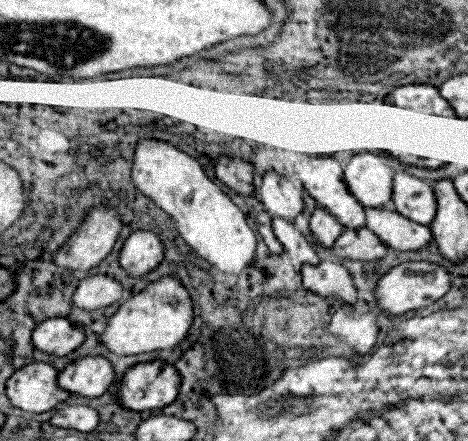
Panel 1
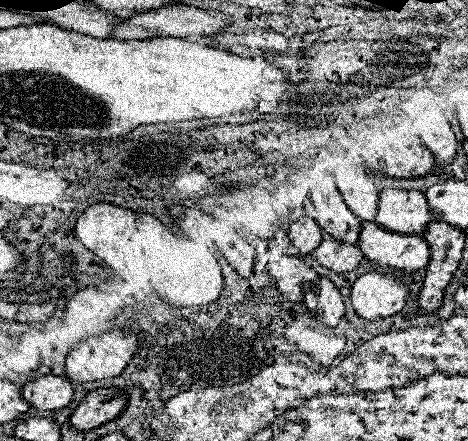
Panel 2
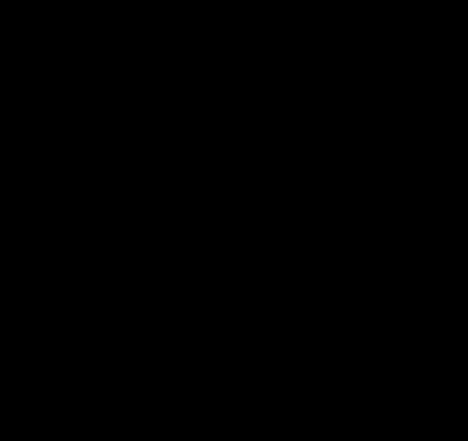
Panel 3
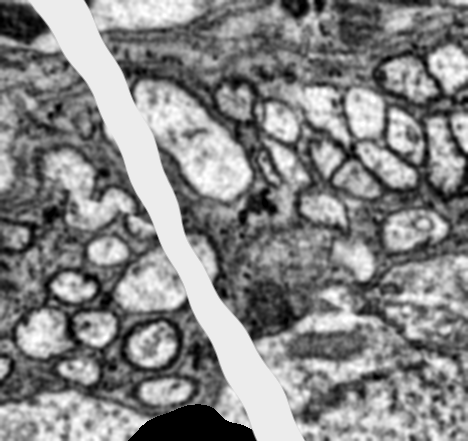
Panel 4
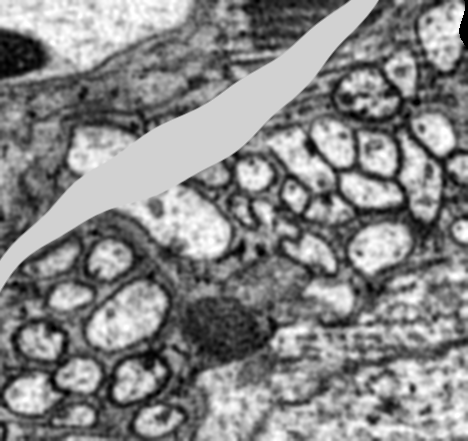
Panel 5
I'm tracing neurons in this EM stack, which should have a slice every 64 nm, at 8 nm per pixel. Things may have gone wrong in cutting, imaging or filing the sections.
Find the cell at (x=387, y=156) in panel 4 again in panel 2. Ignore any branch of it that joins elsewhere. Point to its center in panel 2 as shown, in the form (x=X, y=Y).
(x=402, y=253)

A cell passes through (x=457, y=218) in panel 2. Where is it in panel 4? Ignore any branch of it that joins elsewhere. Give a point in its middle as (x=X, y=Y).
(x=466, y=127)

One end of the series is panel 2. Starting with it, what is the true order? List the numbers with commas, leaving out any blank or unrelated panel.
2, 5, 1, 4

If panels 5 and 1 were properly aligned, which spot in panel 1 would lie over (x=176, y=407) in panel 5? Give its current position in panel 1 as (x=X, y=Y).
(x=176, y=424)

